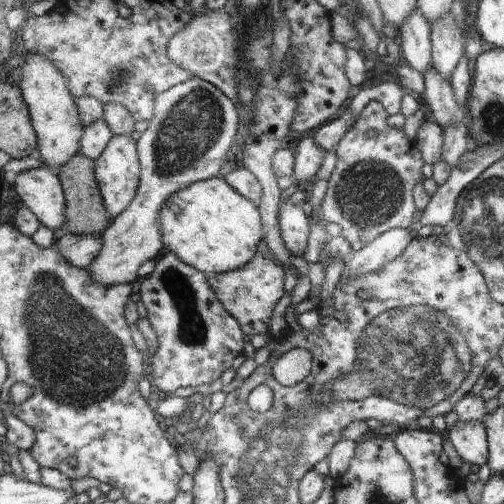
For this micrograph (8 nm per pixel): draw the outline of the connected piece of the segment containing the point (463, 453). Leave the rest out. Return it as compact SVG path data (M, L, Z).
M457 421L449 432L449 440L462 461L479 467L488 464L490 451L486 427L478 421Z

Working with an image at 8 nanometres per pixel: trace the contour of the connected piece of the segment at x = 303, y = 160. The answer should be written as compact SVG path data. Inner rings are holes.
M307 136L300 140L297 147L297 155L295 160L294 179L299 187L303 187L307 181L317 176L317 172L323 166L323 158L329 154L323 148L320 148L314 140L313 136Z

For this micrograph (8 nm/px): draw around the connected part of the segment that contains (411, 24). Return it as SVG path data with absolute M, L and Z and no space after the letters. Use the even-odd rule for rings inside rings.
M419 10L401 27L399 42L402 56L414 70L423 75L432 70L432 28Z

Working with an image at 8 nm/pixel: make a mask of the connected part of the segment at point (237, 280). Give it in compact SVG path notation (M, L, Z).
M263 240L254 261L248 266L226 274L210 276L210 286L214 288L226 310L242 324L247 338L254 334L262 336L269 334L269 322L273 310L279 304L279 300L285 296L285 288L283 288L285 271L285 268L275 261Z

